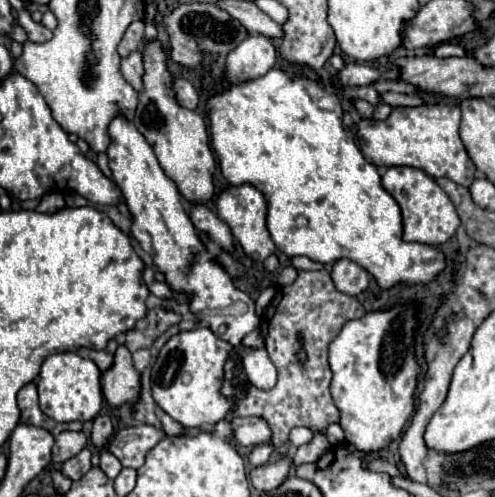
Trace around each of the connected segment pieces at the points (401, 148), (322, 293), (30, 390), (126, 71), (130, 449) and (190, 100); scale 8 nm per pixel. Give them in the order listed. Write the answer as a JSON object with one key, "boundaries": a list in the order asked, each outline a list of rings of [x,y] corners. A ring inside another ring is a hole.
{"boundaries":[[[[424,103],[418,107],[394,107],[384,121],[360,119],[358,139],[362,153],[376,165],[408,165],[426,171],[430,177],[448,177],[462,187],[474,181],[474,163],[458,135],[460,107],[452,103]]],[[[328,269],[300,271],[298,279],[292,285],[276,289],[276,295],[268,311],[260,319],[260,333],[264,337],[270,361],[278,369],[278,383],[270,391],[256,389],[254,385],[249,384],[245,390],[245,397],[234,405],[232,411],[232,415],[236,417],[254,415],[270,423],[270,443],[264,447],[253,448],[248,456],[252,465],[264,465],[276,449],[286,445],[292,427],[304,425],[324,433],[328,425],[338,423],[338,407],[334,405],[330,395],[332,371],[328,365],[328,345],[346,321],[358,317],[362,317],[362,305],[356,297],[336,291]],[[298,335],[304,335],[304,349],[308,355],[308,361],[304,365],[300,365],[296,359],[296,351],[300,347]]],[[[28,383],[28,385],[24,385],[18,391],[18,407],[20,407],[20,423],[42,427],[42,429],[50,431],[52,435],[58,435],[60,431],[80,431],[82,429],[80,421],[74,421],[74,423],[56,423],[54,419],[46,417],[40,411],[38,391],[36,391],[34,383]]],[[[132,51],[128,57],[124,57],[120,61],[120,71],[124,75],[124,79],[136,89],[142,89],[142,75],[144,75],[144,67],[142,67],[142,55],[140,51]]],[[[152,425],[124,427],[110,439],[106,449],[114,453],[124,467],[140,469],[144,465],[148,451],[154,449],[164,437],[166,433]]],[[[174,79],[174,93],[178,97],[178,103],[186,109],[196,109],[198,107],[198,101],[200,101],[200,95],[196,91],[196,87],[186,81],[186,79]]]]}

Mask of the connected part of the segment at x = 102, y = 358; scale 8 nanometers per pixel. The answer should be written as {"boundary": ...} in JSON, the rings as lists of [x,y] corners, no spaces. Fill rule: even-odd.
{"boundary":[[[78,349],[78,353],[82,355],[82,357],[88,357],[88,359],[92,359],[96,365],[98,365],[98,369],[100,371],[106,371],[110,365],[112,365],[112,359],[114,359],[114,353],[112,353],[112,349],[102,349],[102,351],[96,351],[96,349]]]}

